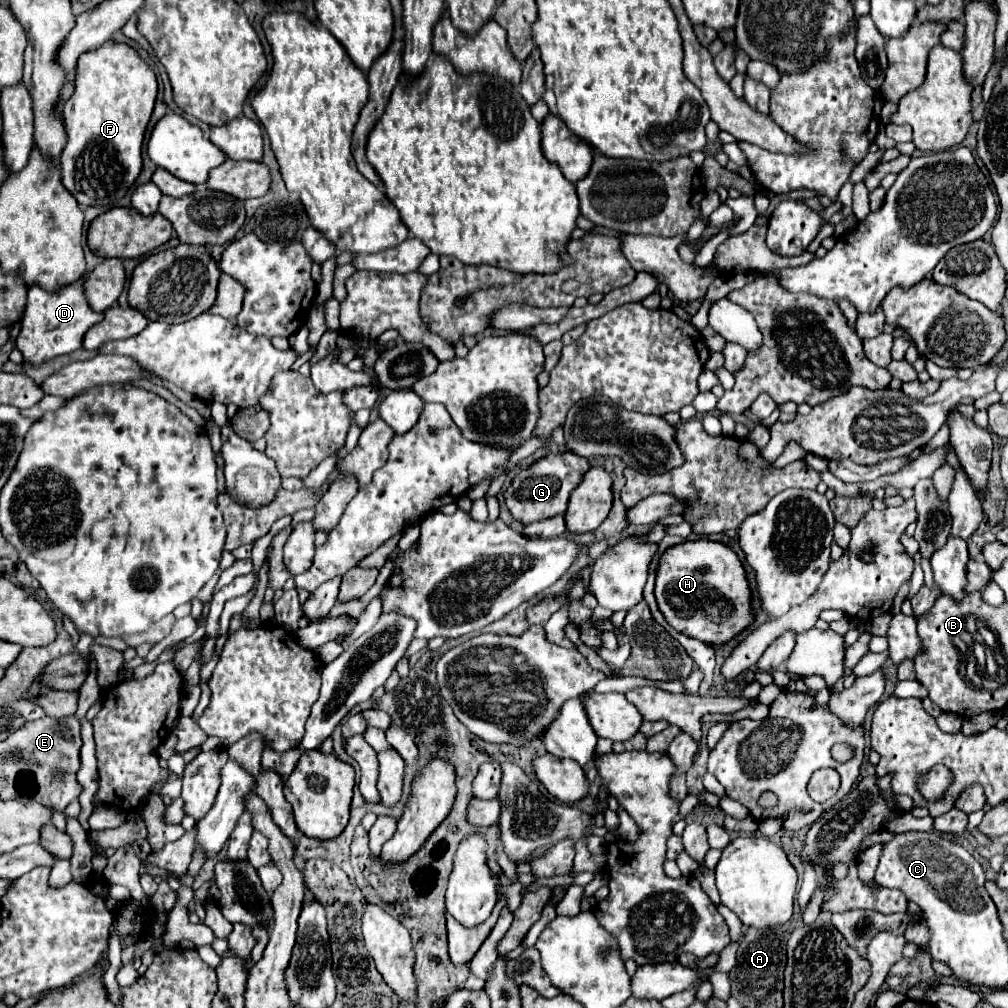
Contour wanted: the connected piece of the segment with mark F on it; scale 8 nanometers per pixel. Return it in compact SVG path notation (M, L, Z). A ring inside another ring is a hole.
M107 42L101 48L87 52L77 62L77 86L73 96L63 106L63 124L67 128L67 144L61 154L61 172L65 188L83 206L99 206L109 210L119 204L127 190L135 184L143 168L141 146L149 118L157 98L155 72L139 58L139 54L125 46Z

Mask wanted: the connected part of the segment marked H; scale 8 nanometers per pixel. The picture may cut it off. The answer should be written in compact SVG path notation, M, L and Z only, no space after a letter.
M707 538L687 540L671 546L659 560L655 598L669 624L691 638L707 644L725 644L755 620L751 586L737 554L723 542Z

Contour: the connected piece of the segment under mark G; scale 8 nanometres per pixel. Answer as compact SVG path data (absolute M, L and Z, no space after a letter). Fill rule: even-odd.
M563 452L563 454L547 454L545 458L533 462L527 470L515 476L511 486L505 490L505 502L509 512L513 514L515 520L523 524L539 522L549 516L565 514L567 502L571 492L579 486L583 480L583 474L589 470L589 460L581 458L573 452Z

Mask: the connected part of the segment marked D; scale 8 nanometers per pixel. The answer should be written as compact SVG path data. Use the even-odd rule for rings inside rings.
M83 278L59 288L57 292L47 292L41 286L29 286L27 308L21 320L21 332L15 342L17 342L17 348L23 352L23 358L27 358L33 364L41 364L47 358L69 354L81 348L85 332L91 326L99 324L101 320L103 320L103 314L93 312L85 298Z

